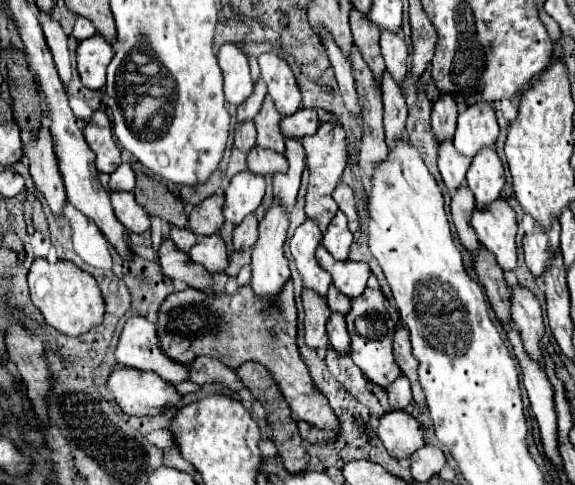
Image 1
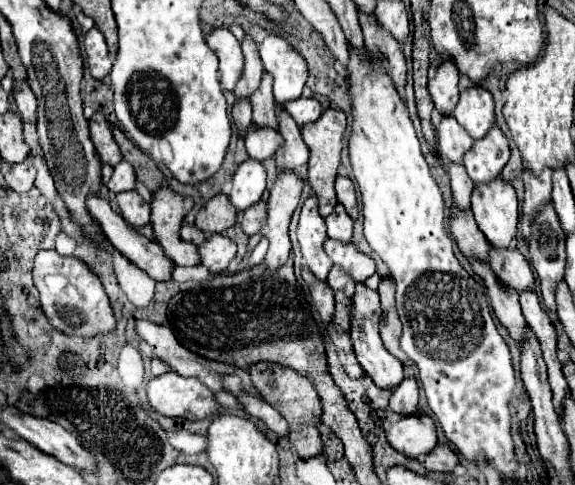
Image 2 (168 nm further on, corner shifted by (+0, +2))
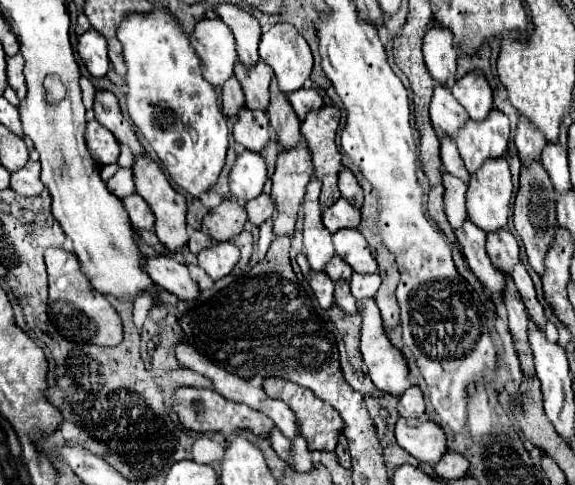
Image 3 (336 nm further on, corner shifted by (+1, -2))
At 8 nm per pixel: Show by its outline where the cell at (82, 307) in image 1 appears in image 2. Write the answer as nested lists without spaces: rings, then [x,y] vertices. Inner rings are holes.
[[[38,251],[34,261],[34,285],[40,291],[40,305],[46,313],[50,325],[64,335],[80,335],[94,337],[112,333],[116,327],[116,319],[108,301],[108,295],[100,283],[100,279],[90,271],[90,267],[76,259],[64,257],[56,251]]]

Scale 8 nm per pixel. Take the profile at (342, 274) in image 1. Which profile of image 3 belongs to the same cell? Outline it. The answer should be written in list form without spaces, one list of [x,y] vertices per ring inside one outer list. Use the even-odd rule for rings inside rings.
[[[341,229],[333,235],[333,247],[335,253],[345,259],[345,263],[355,273],[377,273],[377,261],[371,255],[371,249],[365,241],[365,237],[355,229]]]

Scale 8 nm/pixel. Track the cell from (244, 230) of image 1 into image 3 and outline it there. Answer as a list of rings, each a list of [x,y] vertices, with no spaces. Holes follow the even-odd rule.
[[[261,193],[257,199],[247,201],[245,209],[247,209],[247,215],[249,215],[249,223],[259,227],[259,225],[261,225],[261,223],[265,223],[267,219],[271,219],[273,209],[275,209],[275,207],[273,207],[271,197],[269,197],[269,195],[265,195],[265,193]]]

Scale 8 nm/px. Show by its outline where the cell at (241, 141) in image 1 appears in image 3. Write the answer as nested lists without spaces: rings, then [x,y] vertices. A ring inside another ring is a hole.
[[[231,77],[225,85],[223,85],[223,113],[229,117],[229,119],[237,119],[241,107],[245,105],[245,97],[243,97],[243,91],[241,91],[241,85],[235,77]]]

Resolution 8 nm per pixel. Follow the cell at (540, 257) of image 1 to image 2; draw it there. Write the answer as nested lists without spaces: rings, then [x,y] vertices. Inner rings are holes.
[[[544,167],[540,175],[524,169],[524,189],[526,189],[526,199],[522,205],[522,211],[528,219],[536,215],[536,211],[550,201],[552,193],[552,169]]]

